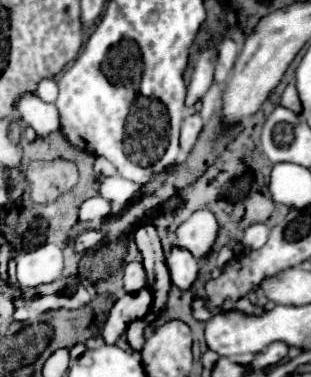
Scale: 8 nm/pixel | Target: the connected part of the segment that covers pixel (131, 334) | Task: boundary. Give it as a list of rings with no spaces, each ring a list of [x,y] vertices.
[[[148,315],[146,319],[136,319],[128,325],[126,329],[126,339],[128,339],[128,345],[134,349],[134,351],[140,351],[142,345],[144,345],[144,327],[152,321],[152,317]]]

